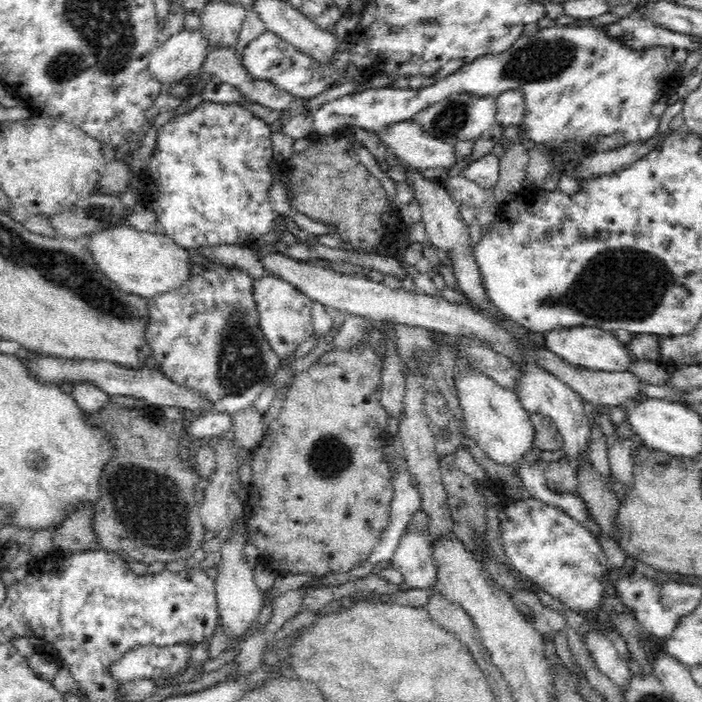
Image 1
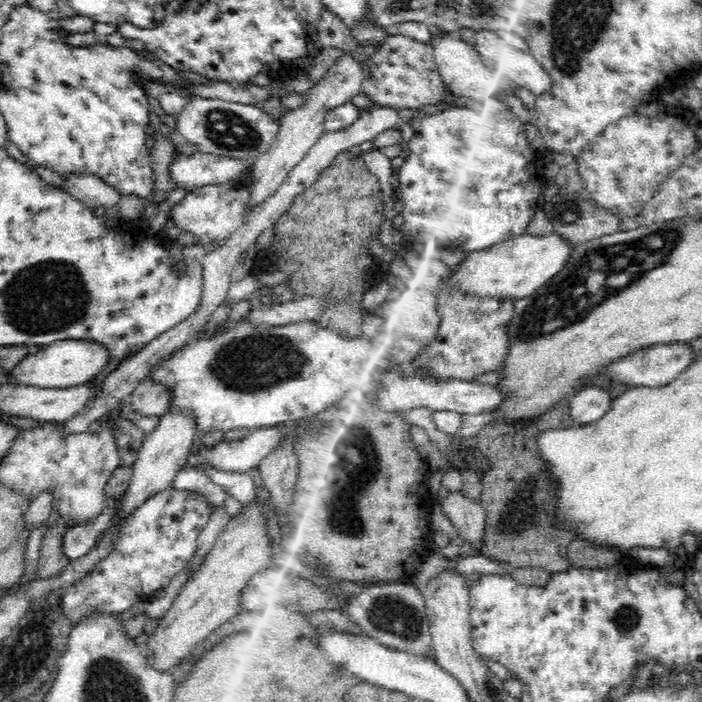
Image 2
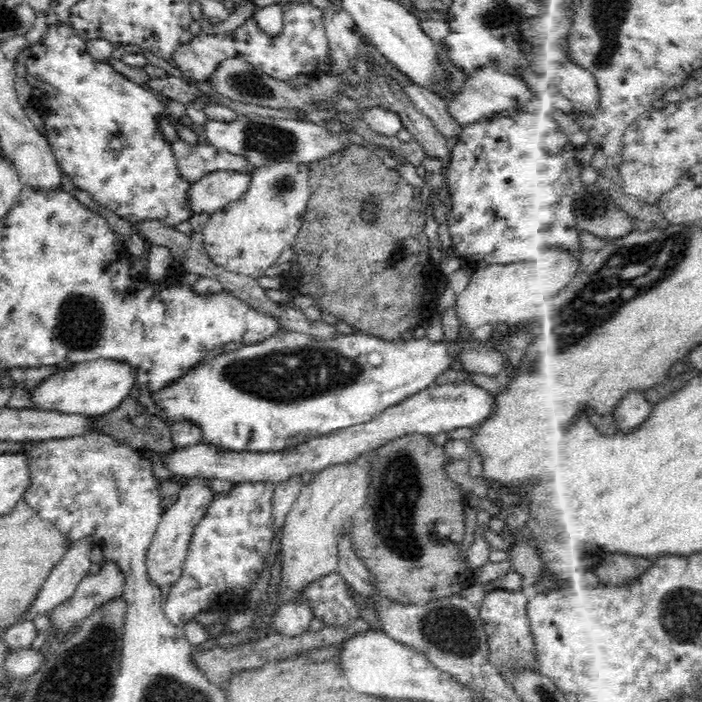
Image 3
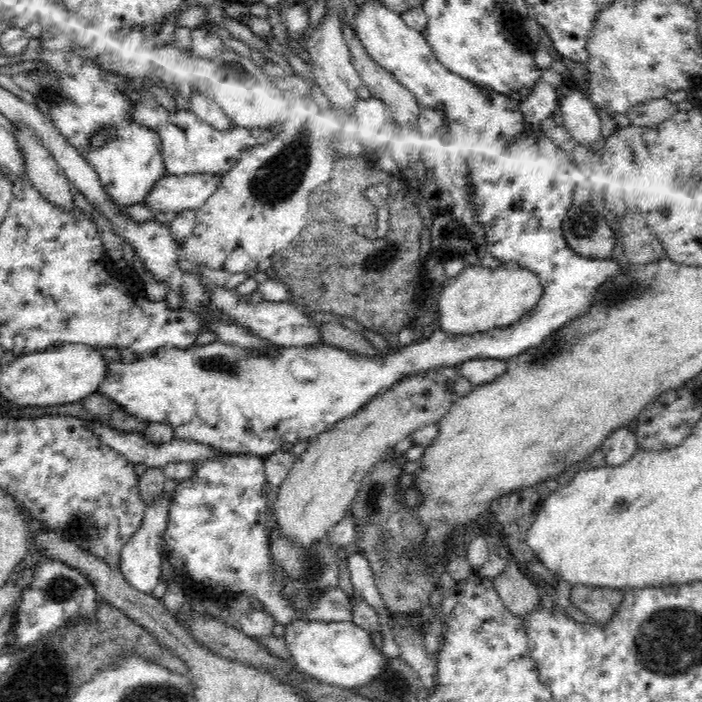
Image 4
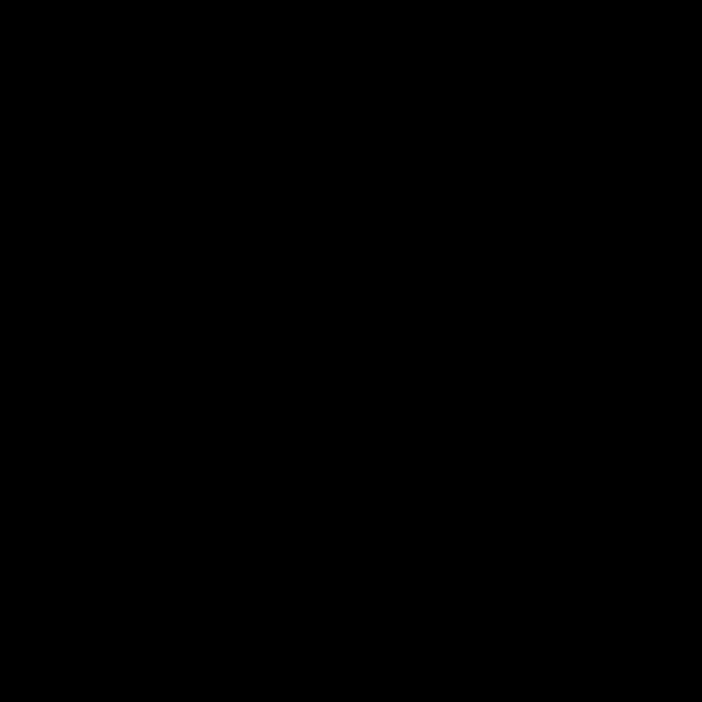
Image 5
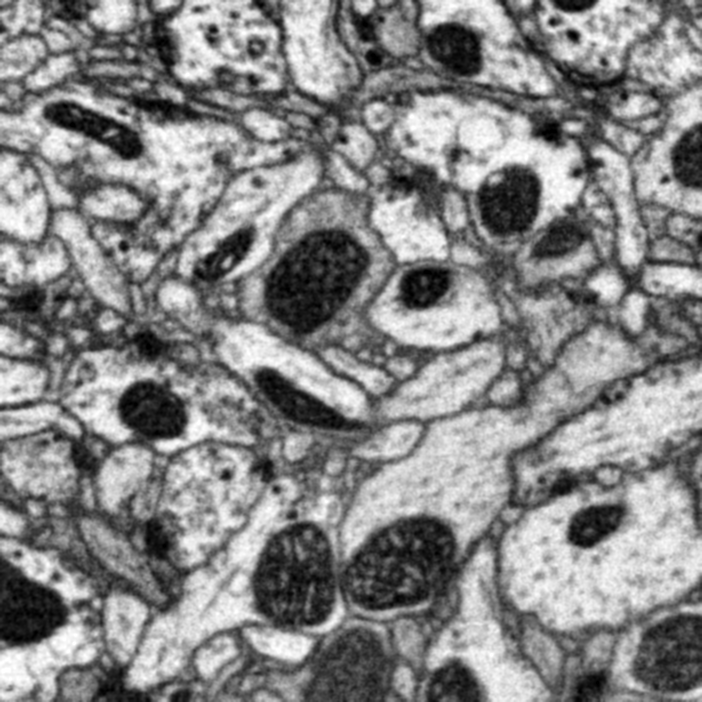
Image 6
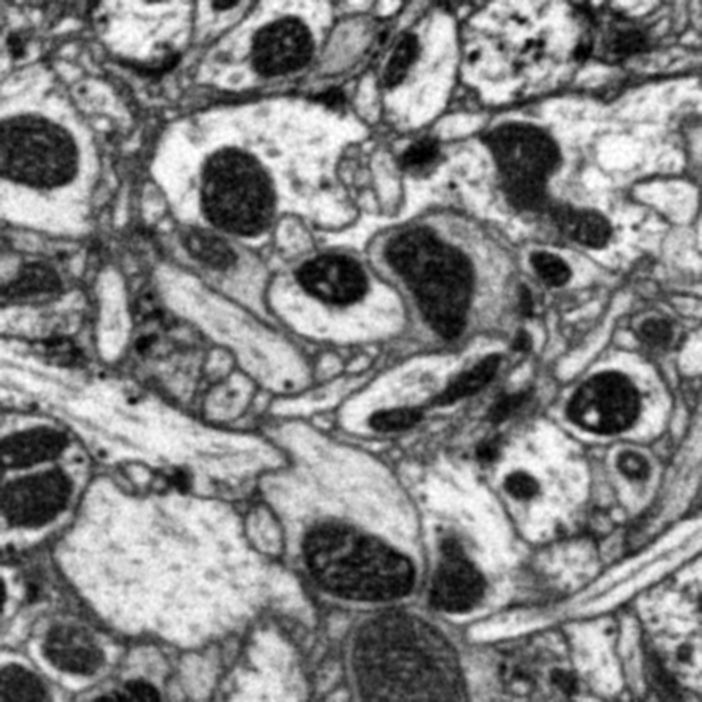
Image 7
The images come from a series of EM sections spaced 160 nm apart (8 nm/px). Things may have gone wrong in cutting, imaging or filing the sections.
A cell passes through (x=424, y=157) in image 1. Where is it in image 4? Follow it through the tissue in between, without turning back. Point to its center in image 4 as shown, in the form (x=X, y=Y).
(x=174, y=193)

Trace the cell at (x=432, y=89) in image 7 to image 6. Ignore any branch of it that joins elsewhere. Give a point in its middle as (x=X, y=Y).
(x=320, y=65)

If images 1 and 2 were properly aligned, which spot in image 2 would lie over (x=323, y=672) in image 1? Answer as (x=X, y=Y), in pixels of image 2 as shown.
(x=356, y=670)

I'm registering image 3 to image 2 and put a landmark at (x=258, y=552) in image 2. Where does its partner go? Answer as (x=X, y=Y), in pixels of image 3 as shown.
(x=311, y=561)

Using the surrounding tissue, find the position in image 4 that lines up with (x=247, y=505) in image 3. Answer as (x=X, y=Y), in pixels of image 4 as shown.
(x=231, y=494)

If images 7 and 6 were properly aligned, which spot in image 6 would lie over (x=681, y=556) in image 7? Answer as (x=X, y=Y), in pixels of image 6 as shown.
(x=68, y=570)

